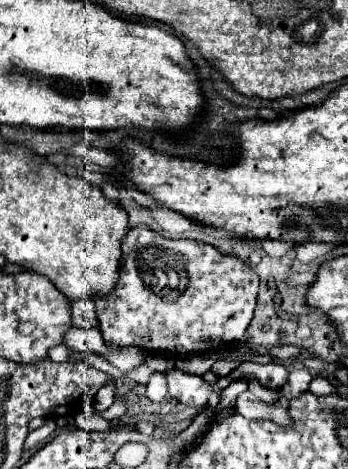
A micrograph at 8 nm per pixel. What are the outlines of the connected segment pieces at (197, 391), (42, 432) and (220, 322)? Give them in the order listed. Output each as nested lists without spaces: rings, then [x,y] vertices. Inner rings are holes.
[[[177,369],[167,373],[167,381],[169,381],[171,397],[175,397],[179,403],[183,403],[191,409],[197,409],[197,411],[201,411],[207,405],[209,395],[215,391],[213,383],[205,381],[203,377],[187,375]]]
[[[49,419],[43,427],[39,427],[39,429],[35,429],[35,431],[31,431],[31,433],[29,433],[29,437],[25,439],[25,449],[29,451],[29,449],[33,449],[33,447],[37,447],[37,445],[45,443],[45,439],[47,439],[53,431],[55,431],[55,421],[53,421],[53,419]]]
[[[145,225],[133,227],[123,239],[123,265],[115,291],[95,299],[101,333],[107,345],[135,345],[149,353],[167,353],[173,357],[189,353],[211,353],[235,347],[253,319],[259,291],[257,273],[235,255],[221,255],[211,245],[191,239],[165,239]]]

